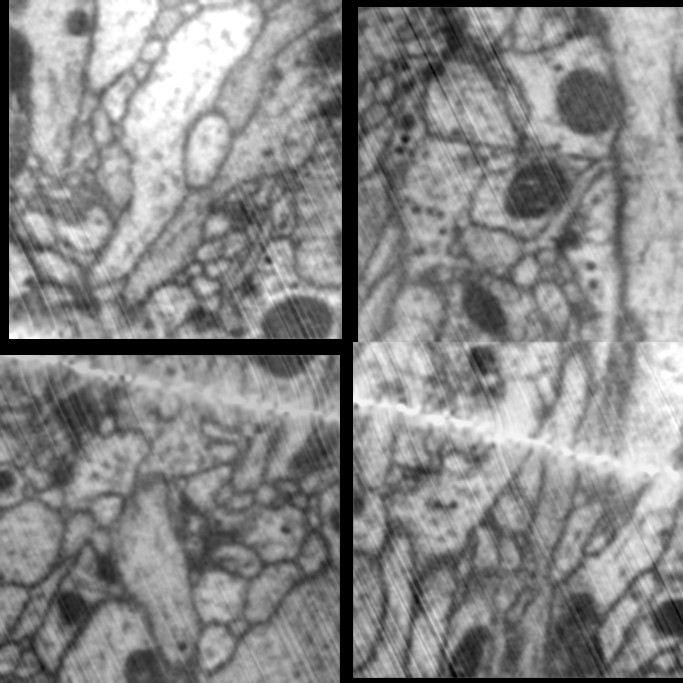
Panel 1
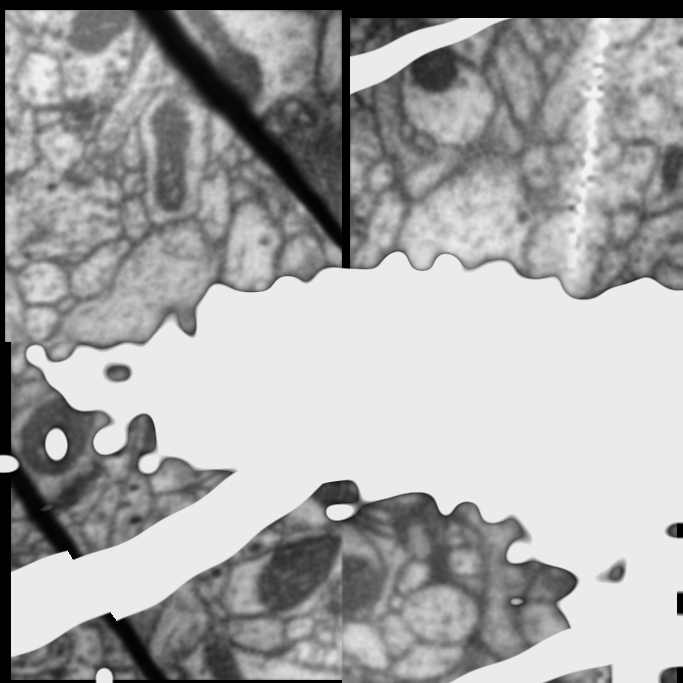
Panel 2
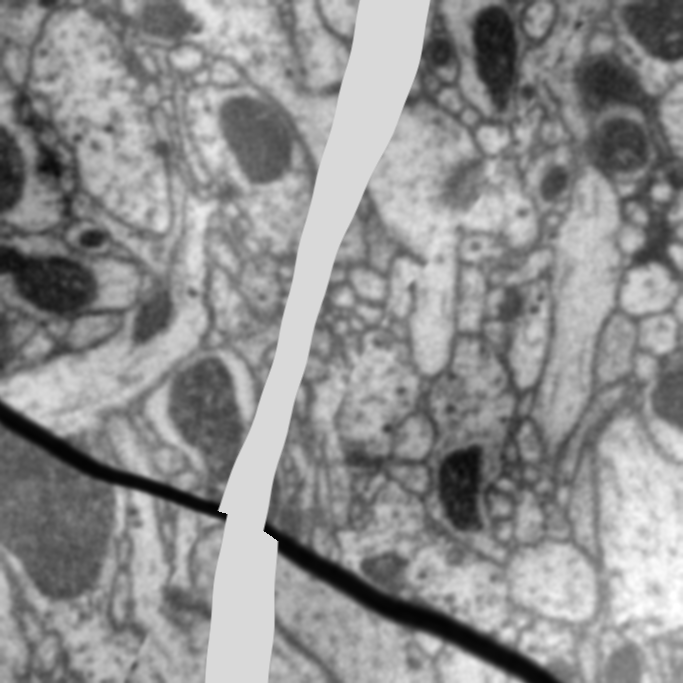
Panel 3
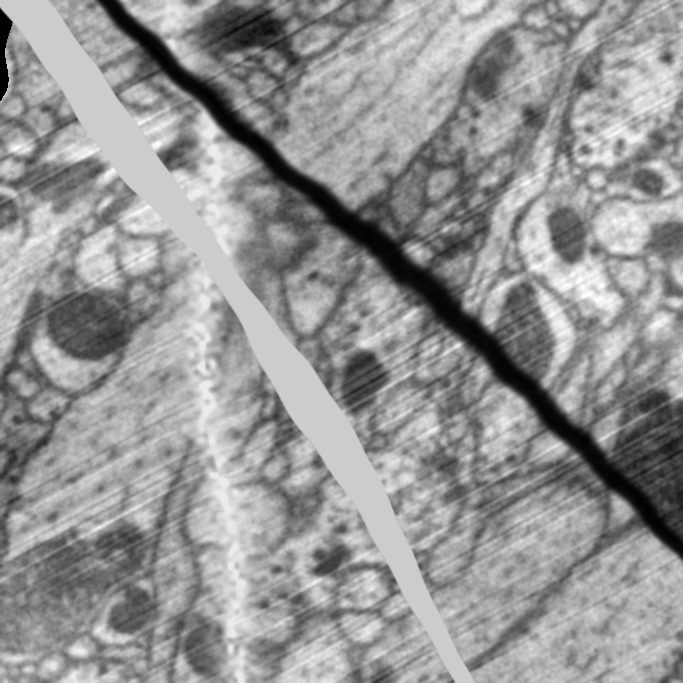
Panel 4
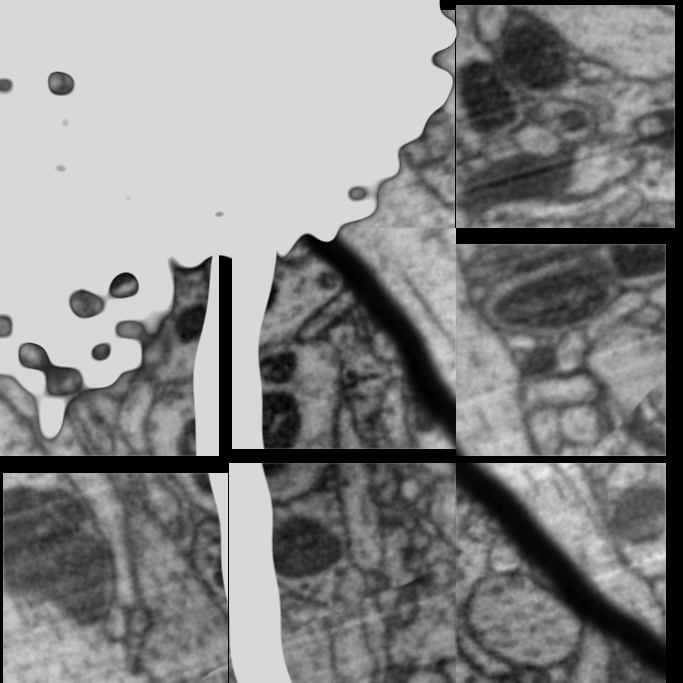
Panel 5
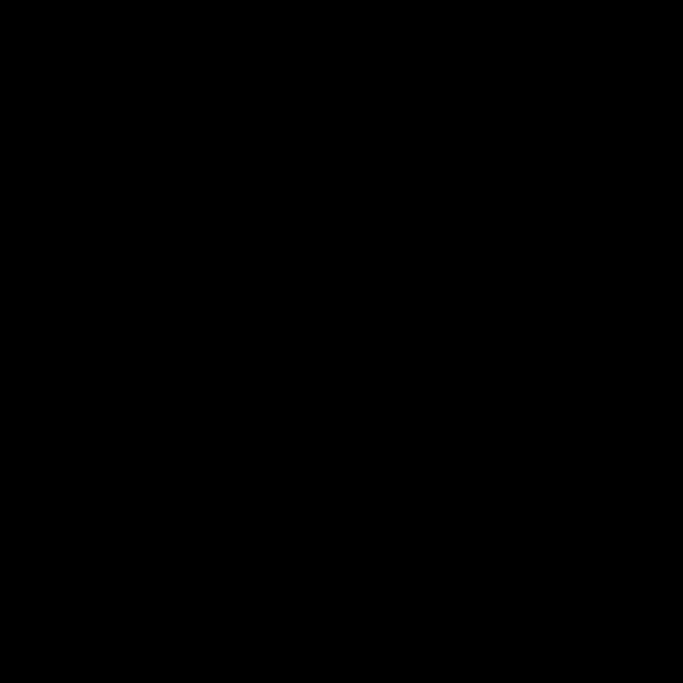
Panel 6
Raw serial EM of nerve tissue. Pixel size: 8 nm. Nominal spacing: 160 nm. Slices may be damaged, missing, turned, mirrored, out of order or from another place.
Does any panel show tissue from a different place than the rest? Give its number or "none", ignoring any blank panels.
none

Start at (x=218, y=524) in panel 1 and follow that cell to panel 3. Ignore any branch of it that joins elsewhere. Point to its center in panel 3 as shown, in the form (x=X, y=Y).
(x=393, y=571)

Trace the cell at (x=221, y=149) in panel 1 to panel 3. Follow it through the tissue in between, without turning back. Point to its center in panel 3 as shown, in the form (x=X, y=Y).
(x=436, y=273)

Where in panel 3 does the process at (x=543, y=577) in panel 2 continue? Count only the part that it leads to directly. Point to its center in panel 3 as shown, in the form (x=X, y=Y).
(x=529, y=310)

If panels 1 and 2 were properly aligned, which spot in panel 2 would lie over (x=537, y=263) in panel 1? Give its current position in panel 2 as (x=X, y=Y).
(x=300, y=645)

